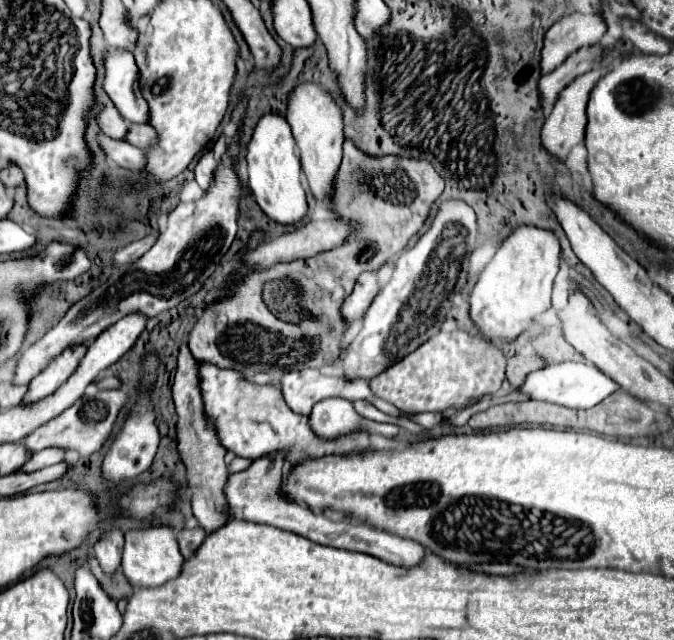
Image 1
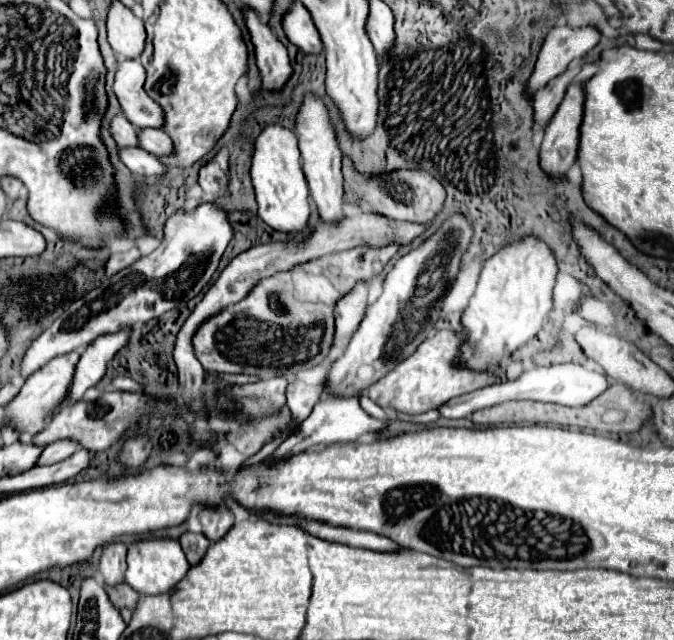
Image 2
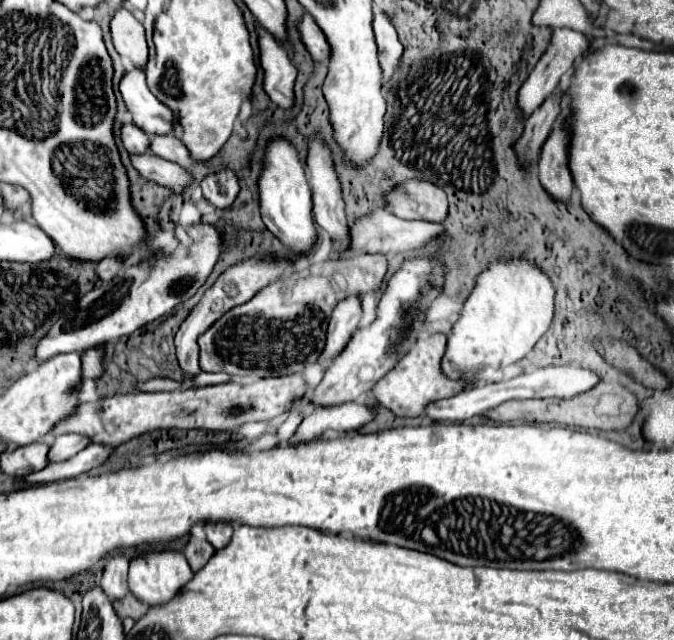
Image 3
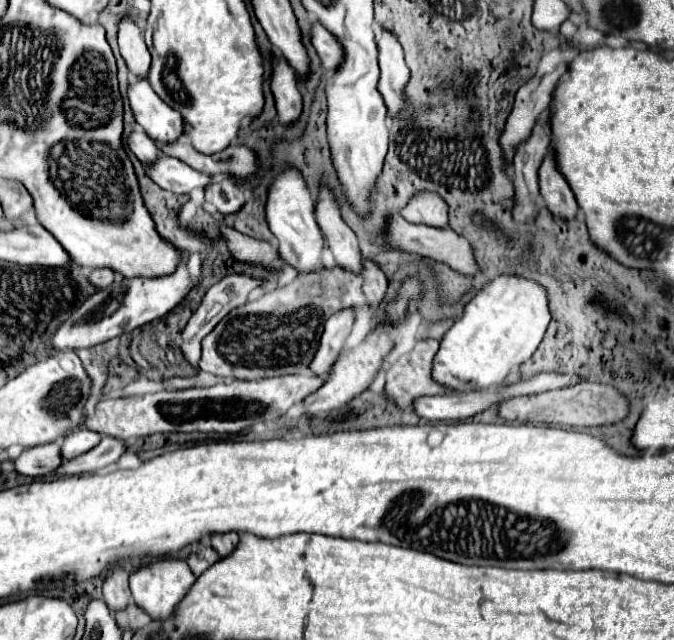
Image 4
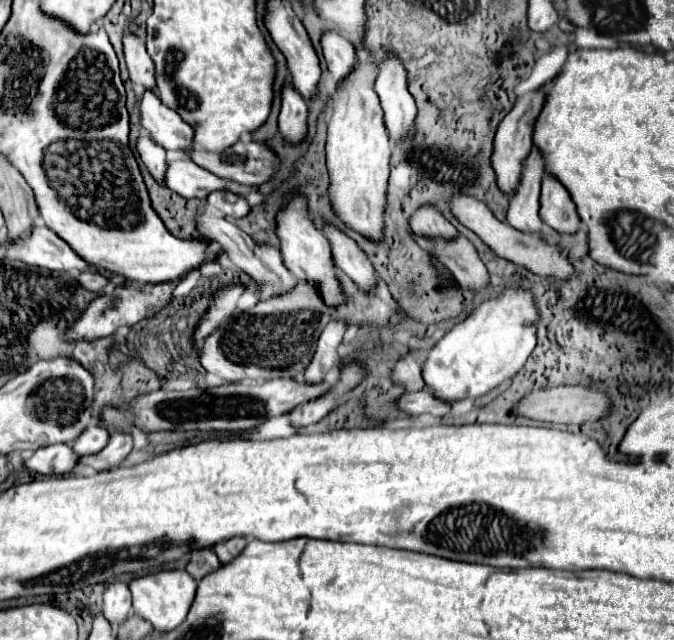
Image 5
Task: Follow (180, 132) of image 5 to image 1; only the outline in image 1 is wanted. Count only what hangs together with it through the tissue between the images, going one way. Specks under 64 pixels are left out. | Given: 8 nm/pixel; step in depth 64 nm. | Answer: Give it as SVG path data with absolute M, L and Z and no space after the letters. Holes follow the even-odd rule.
M110 50L106 56L104 90L124 120L148 124L148 102L140 96L140 70L132 52Z

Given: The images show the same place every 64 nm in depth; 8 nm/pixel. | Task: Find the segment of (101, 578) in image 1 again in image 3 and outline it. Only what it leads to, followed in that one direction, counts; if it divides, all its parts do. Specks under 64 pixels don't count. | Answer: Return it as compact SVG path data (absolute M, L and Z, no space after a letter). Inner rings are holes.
M128 594L124 600L114 602L114 610L116 614L124 620L124 618L132 618L132 620L140 620L140 616L144 616L144 612L148 610L148 606L140 600L136 600L132 594Z

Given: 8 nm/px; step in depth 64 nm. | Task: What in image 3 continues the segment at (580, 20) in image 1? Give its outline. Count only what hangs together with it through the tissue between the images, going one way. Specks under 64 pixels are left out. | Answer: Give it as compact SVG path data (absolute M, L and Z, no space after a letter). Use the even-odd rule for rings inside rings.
M556 28L552 32L552 42L550 48L546 50L546 54L540 58L540 62L536 64L534 72L528 76L528 80L522 84L520 92L518 92L518 108L526 120L526 116L532 116L532 112L542 106L546 102L546 98L558 88L558 82L562 78L564 72L568 72L574 64L574 60L578 56L582 56L582 52L588 48L588 40L584 38L582 32L576 32L572 28Z

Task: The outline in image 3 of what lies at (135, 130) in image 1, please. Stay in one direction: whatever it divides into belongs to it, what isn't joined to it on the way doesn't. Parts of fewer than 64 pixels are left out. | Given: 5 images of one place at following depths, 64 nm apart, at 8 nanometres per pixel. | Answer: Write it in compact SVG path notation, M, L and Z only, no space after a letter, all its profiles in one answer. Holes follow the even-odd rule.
M174 134L152 136L150 138L150 150L152 150L152 154L166 158L166 160L174 160L176 164L180 164L184 168L192 168L192 166L200 164L200 162L192 160L188 148L184 148L184 144Z

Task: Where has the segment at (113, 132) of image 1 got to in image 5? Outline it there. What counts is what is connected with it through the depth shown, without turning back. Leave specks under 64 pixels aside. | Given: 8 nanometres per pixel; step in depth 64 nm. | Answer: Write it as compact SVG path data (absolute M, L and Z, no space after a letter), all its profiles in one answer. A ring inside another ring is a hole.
M140 136L138 138L138 152L140 152L140 158L142 162L146 164L148 172L154 176L154 180L164 186L164 168L168 168L166 164L166 152L162 146L158 146L156 142Z

